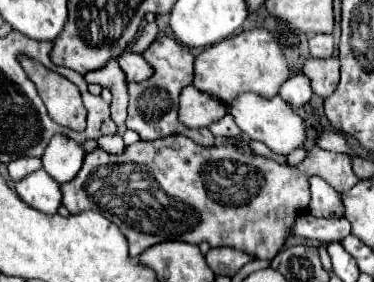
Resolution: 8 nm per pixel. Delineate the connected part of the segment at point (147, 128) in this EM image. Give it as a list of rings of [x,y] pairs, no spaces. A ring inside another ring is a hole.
[[[158,36],[142,56],[154,66],[154,76],[146,82],[140,82],[140,84],[136,84],[136,82],[128,84],[130,104],[128,104],[126,128],[138,132],[140,140],[144,140],[144,142],[158,140],[158,138],[172,136],[172,134],[182,134],[182,136],[188,136],[202,146],[212,146],[214,136],[208,128],[192,130],[192,128],[186,128],[184,124],[178,122],[180,92],[182,92],[182,88],[190,86],[192,78],[194,78],[194,56],[190,54],[190,50],[186,46],[182,46],[172,36]]]

